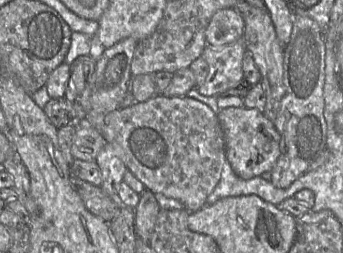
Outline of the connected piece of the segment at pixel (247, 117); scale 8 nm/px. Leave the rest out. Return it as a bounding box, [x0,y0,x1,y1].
[217,107,281,179]

